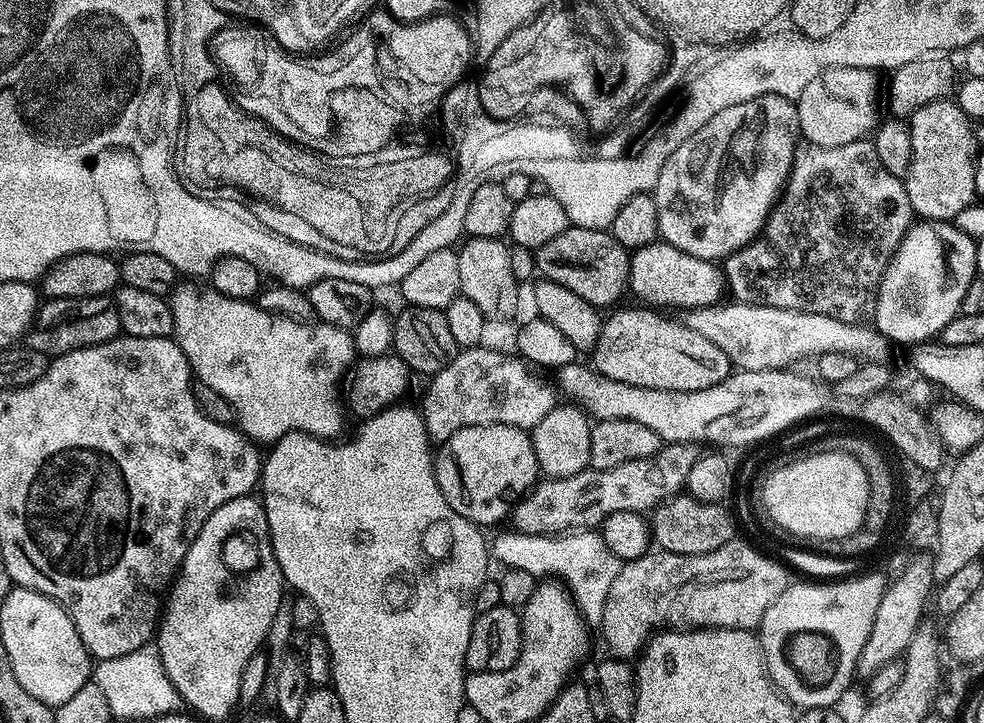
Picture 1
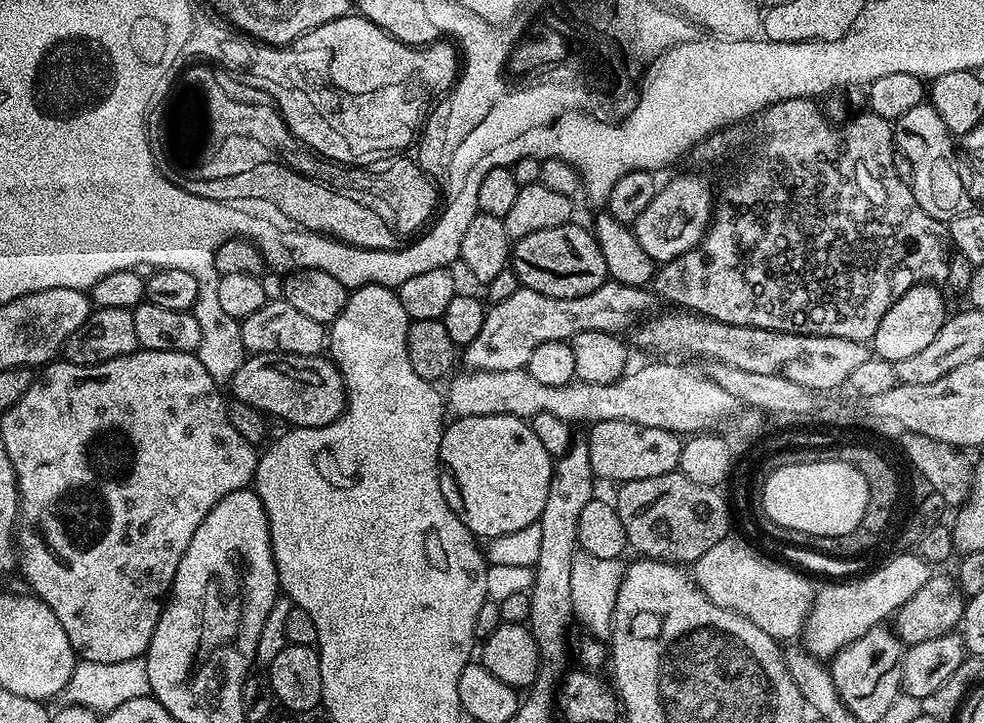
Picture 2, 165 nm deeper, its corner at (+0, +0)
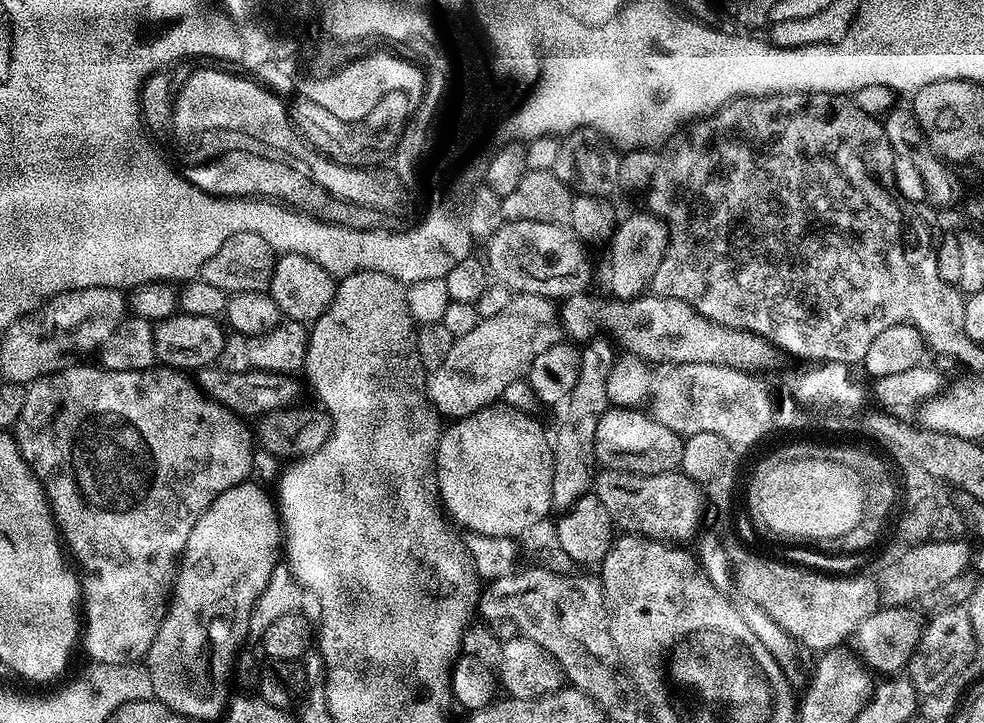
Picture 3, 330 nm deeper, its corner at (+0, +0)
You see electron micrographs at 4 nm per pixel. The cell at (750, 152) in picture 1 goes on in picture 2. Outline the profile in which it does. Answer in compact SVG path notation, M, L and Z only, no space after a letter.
M676 176L656 193L654 202L642 210L634 231L642 250L653 262L667 262L685 256L704 239L714 211L714 191L700 176Z

